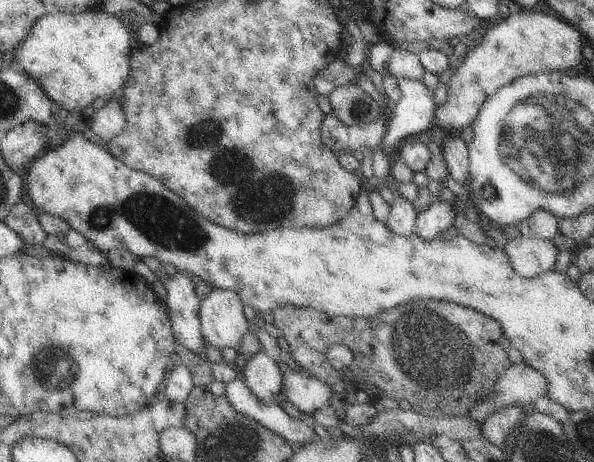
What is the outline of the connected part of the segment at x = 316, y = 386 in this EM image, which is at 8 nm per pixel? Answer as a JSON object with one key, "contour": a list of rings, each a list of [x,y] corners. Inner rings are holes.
{"contour":[[[277,358],[284,381],[282,382],[288,401],[294,404],[302,413],[318,417],[319,408],[327,406],[338,389],[316,378],[307,378],[297,368],[295,371]]]}

